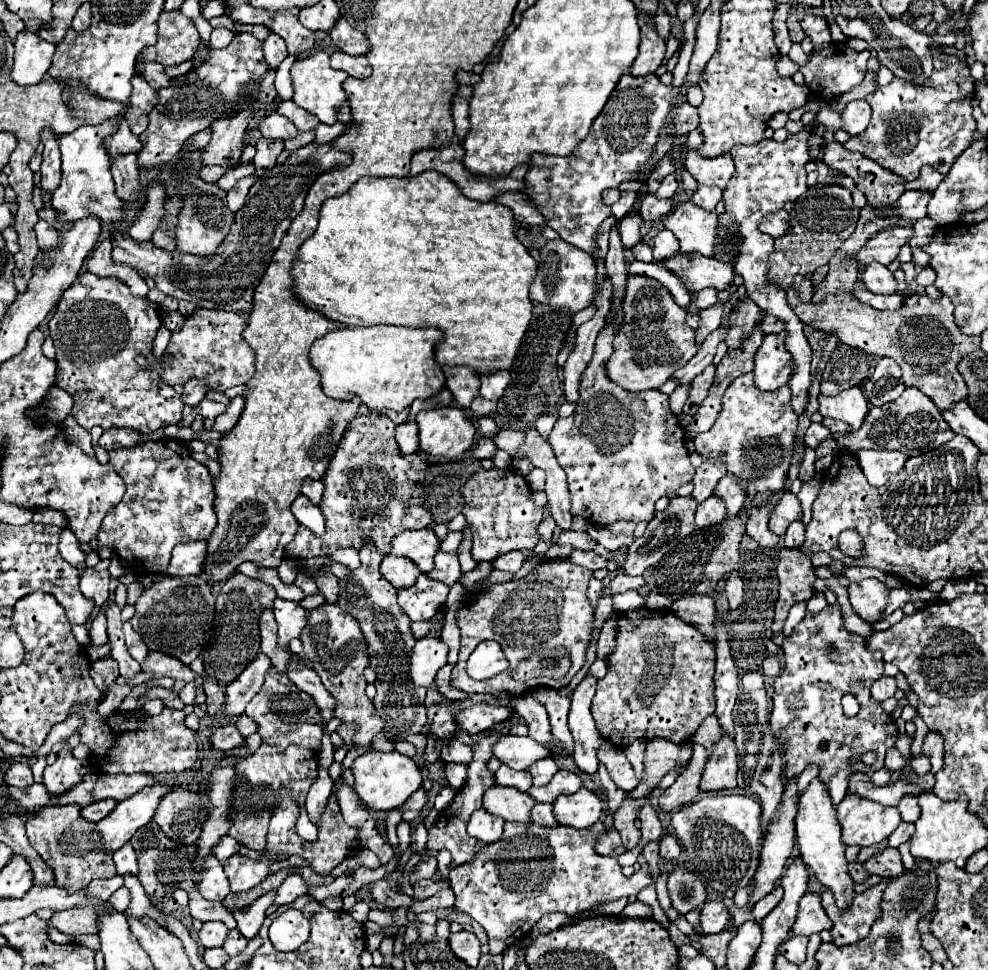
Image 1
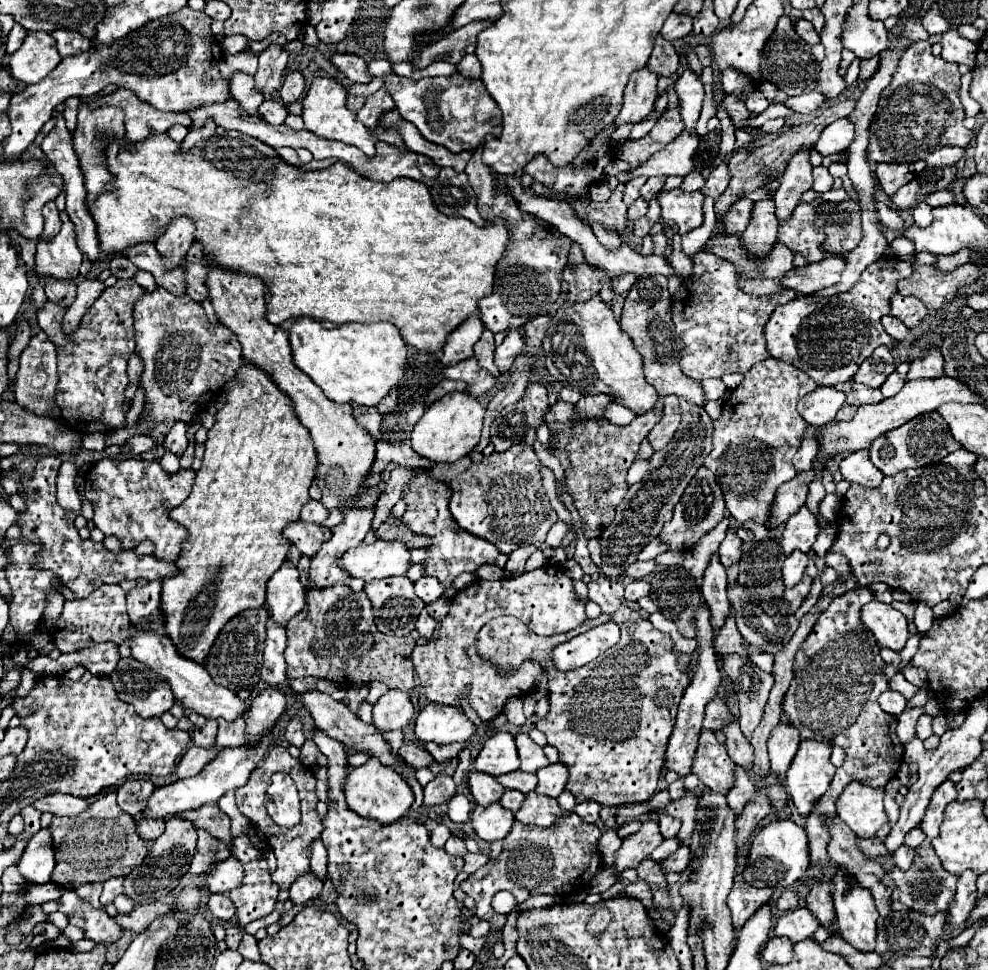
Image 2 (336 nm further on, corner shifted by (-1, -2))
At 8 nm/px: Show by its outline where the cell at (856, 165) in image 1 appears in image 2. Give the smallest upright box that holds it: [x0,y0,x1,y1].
[875,161,925,195]

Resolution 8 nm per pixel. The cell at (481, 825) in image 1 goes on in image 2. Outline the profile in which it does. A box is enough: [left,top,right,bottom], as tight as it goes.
[471,803,515,841]

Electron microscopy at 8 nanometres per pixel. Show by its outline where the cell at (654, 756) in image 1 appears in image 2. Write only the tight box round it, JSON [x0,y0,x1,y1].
[691,731,733,793]

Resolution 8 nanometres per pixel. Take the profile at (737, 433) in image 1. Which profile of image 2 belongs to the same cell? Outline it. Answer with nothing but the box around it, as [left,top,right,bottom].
[703,359,815,525]

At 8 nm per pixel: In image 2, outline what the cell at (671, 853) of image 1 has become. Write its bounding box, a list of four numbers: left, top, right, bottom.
[659,815,681,839]

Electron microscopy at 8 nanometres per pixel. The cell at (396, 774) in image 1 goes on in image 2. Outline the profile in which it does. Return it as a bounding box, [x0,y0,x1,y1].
[343,757,415,823]

